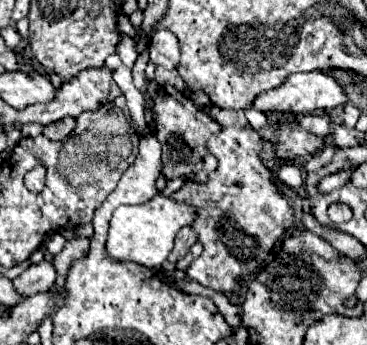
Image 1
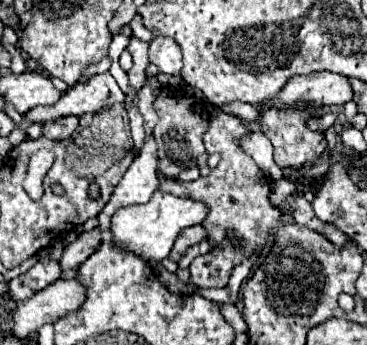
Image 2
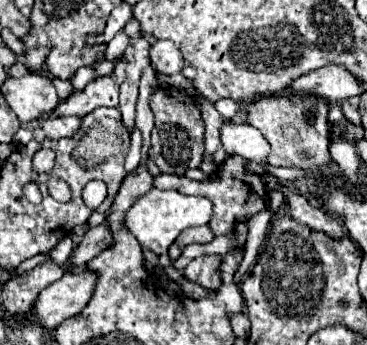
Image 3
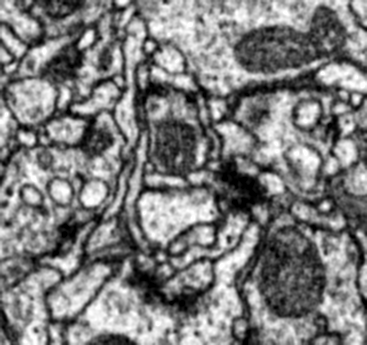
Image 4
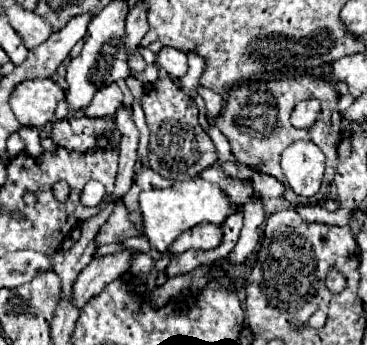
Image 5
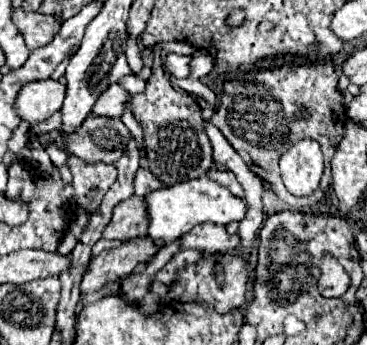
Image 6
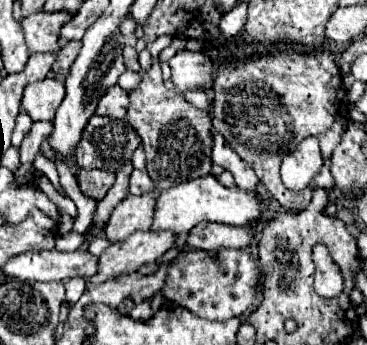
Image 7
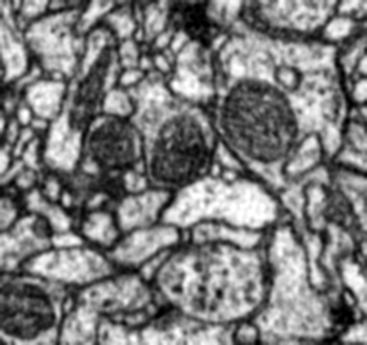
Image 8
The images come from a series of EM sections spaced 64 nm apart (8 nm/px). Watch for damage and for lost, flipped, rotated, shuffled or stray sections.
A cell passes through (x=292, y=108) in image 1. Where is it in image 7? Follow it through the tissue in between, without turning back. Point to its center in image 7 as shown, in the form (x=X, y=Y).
(x=366, y=68)

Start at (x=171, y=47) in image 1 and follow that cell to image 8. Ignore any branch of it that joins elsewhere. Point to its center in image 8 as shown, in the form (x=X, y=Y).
(x=193, y=80)

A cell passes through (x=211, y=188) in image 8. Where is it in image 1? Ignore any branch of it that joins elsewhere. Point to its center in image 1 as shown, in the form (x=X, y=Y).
(x=146, y=233)

